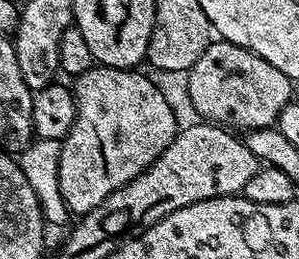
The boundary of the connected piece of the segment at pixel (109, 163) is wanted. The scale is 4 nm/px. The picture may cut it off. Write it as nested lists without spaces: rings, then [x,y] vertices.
[[[98,65],[73,82],[76,119],[62,141],[58,168],[60,195],[64,195],[64,203],[71,214],[81,215],[92,211],[92,207],[100,207],[100,203],[104,203],[112,191],[139,177],[178,134],[180,122],[174,118],[169,99],[144,74],[138,72],[142,71]]]

